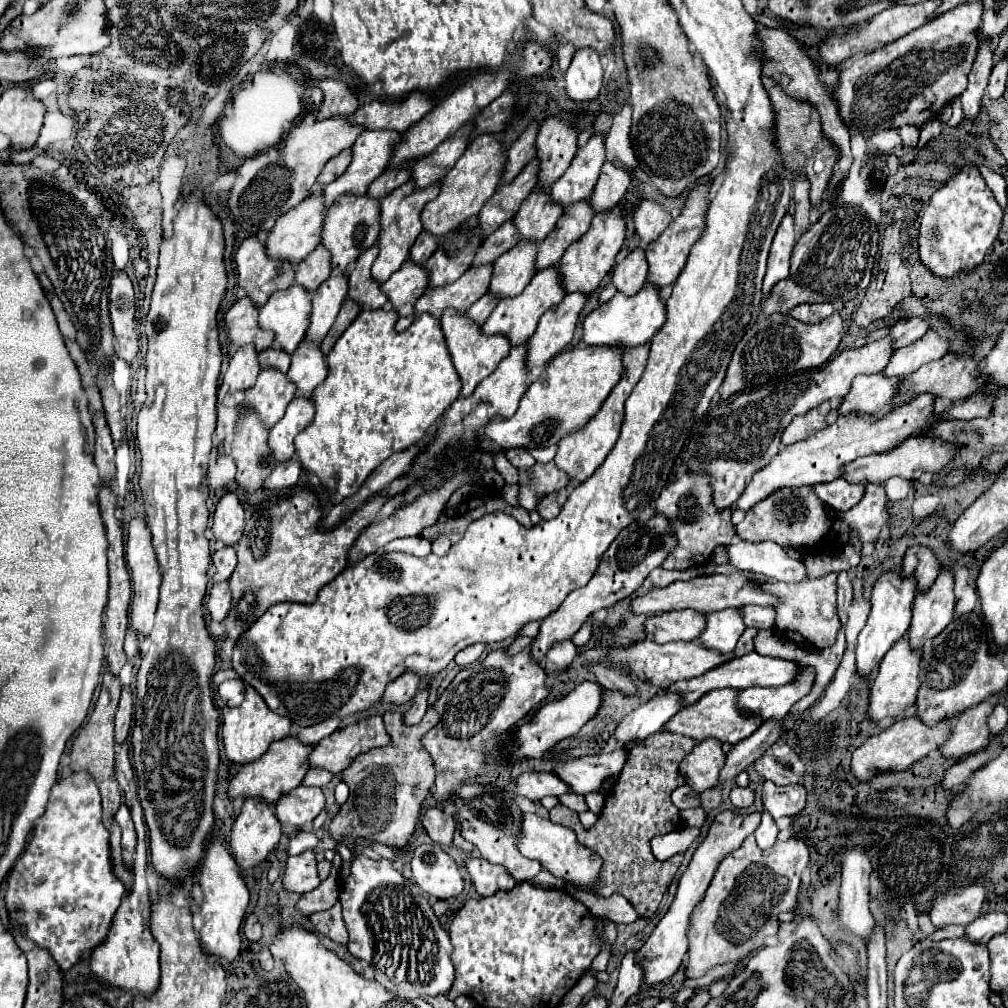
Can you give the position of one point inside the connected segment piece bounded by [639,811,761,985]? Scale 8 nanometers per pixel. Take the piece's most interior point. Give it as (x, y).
(662, 953)

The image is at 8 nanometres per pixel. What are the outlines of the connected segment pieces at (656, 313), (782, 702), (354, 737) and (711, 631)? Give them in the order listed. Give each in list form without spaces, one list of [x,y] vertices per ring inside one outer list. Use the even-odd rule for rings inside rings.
[[[645,283],[637,295],[627,297],[625,293],[617,293],[609,303],[603,303],[593,313],[589,313],[583,323],[583,329],[585,329],[583,343],[585,345],[611,345],[611,347],[645,345],[665,325],[665,321],[667,321],[667,305],[661,299],[661,289],[653,283]]]
[[[803,665],[797,669],[797,677],[793,683],[781,685],[781,687],[753,687],[739,693],[739,707],[745,713],[761,715],[763,721],[767,719],[783,719],[791,707],[805,697],[815,681],[815,669],[809,665]]]
[[[367,717],[355,725],[349,725],[347,729],[339,729],[333,735],[321,739],[321,743],[317,743],[309,755],[309,767],[319,767],[337,775],[357,755],[389,743],[391,739],[383,727],[383,717]]]
[[[737,609],[717,611],[707,617],[707,627],[697,637],[697,641],[701,641],[709,649],[715,649],[727,655],[727,653],[733,653],[743,629],[745,629],[745,623],[741,615],[737,615]]]

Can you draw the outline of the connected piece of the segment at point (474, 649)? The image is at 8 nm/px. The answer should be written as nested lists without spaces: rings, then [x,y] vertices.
[[[477,643],[477,645],[469,645],[467,649],[463,649],[457,657],[455,657],[455,663],[457,665],[471,665],[471,663],[475,663],[479,657],[481,657],[481,653],[485,651],[485,643]]]

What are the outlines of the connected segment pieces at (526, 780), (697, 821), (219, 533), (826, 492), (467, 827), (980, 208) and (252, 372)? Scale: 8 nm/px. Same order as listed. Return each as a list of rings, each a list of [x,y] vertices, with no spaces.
[[[523,773],[515,783],[515,793],[529,797],[531,801],[541,801],[547,795],[559,797],[571,793],[571,787],[553,773]]]
[[[697,807],[697,809],[685,809],[685,811],[681,813],[681,819],[683,819],[687,825],[691,825],[691,827],[701,827],[703,821],[705,821],[705,811],[703,811],[701,807]]]
[[[227,493],[221,497],[215,509],[215,523],[211,527],[211,533],[215,541],[221,541],[227,547],[233,547],[239,543],[245,527],[245,517],[243,517],[243,507],[237,499],[237,495]]]
[[[835,479],[835,481],[829,481],[829,483],[817,483],[811,489],[829,507],[833,507],[837,511],[847,511],[857,501],[861,501],[863,491],[865,491],[865,483],[851,485],[845,479]]]
[[[471,781],[471,783],[465,783],[465,785],[459,787],[459,791],[453,797],[453,803],[459,807],[457,821],[463,827],[461,835],[479,849],[481,857],[485,857],[493,865],[503,865],[517,881],[533,879],[535,875],[539,875],[539,871],[543,869],[541,863],[535,861],[535,859],[527,859],[515,847],[513,835],[517,833],[517,827],[519,827],[519,821],[521,821],[521,809],[505,793],[505,789],[493,787],[491,783]]]
[[[965,165],[931,195],[931,201],[925,207],[919,227],[919,259],[935,277],[941,279],[973,273],[997,241],[1001,223],[1003,211],[993,191],[987,187],[977,167]]]
[[[253,345],[241,347],[235,357],[229,363],[227,373],[223,375],[223,383],[229,385],[229,393],[245,391],[255,385],[259,375],[259,363],[257,363],[257,351]]]

